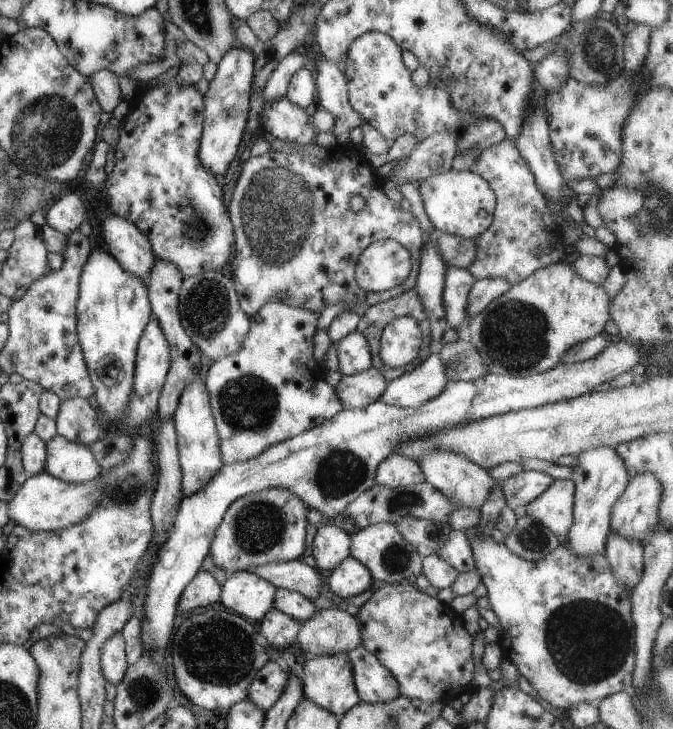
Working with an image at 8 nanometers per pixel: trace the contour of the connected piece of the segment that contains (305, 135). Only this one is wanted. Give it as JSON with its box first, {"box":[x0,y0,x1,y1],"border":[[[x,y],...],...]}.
{"box":[260,95,316,146],"border":[[[287,95],[273,103],[264,103],[260,124],[275,138],[287,140],[299,146],[316,144],[316,130],[310,123],[306,109],[294,104]]]}

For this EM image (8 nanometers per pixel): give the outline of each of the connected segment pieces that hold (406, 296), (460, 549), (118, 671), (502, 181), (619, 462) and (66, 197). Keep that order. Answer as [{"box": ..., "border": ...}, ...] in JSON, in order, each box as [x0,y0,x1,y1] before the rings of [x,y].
[{"box":[357,287,426,386],"border":[[[414,287],[394,298],[372,305],[360,316],[357,326],[357,331],[361,332],[370,343],[373,365],[385,376],[387,386],[389,382],[406,372],[403,371],[403,368],[389,370],[381,359],[381,334],[395,318],[406,315],[413,316],[418,323],[422,320],[426,322],[425,308]]]},{"box":[437,529,476,573],"border":[[[453,529],[446,544],[437,554],[459,573],[467,573],[476,568],[472,547],[464,531]]]},{"box":[101,631,129,684],"border":[[[122,631],[114,633],[101,650],[103,675],[108,682],[117,684],[124,678],[129,662],[125,651],[125,638]]]},{"box":[467,136,567,285],"border":[[[506,136],[504,140],[485,148],[469,170],[486,179],[497,202],[492,224],[475,239],[477,257],[467,268],[476,280],[502,277],[515,285],[536,270],[564,259],[567,246],[563,242],[563,233],[566,224],[550,211],[513,138]]]},{"box":[566,446,629,557],"border":[[[599,446],[584,451],[578,456],[579,464],[573,467],[571,480],[575,484],[573,523],[566,536],[569,550],[579,557],[603,554],[608,535],[611,533],[610,517],[612,505],[625,491],[629,483],[624,461],[617,455],[615,447]]]},{"box":[46,190,86,236],"border":[[[70,190],[54,200],[46,211],[47,224],[66,236],[78,231],[80,224],[86,219],[86,209],[80,196]]]}]

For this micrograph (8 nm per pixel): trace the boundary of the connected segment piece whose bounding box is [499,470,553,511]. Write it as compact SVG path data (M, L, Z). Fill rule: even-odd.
M524 470L500 480L499 484L507 506L514 511L518 506L526 506L532 502L552 481L553 478L546 473Z

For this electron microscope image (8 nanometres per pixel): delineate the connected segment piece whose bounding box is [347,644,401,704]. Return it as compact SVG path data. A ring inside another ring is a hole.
M364 645L347 652L353 666L359 700L365 703L383 703L400 696L394 675Z

